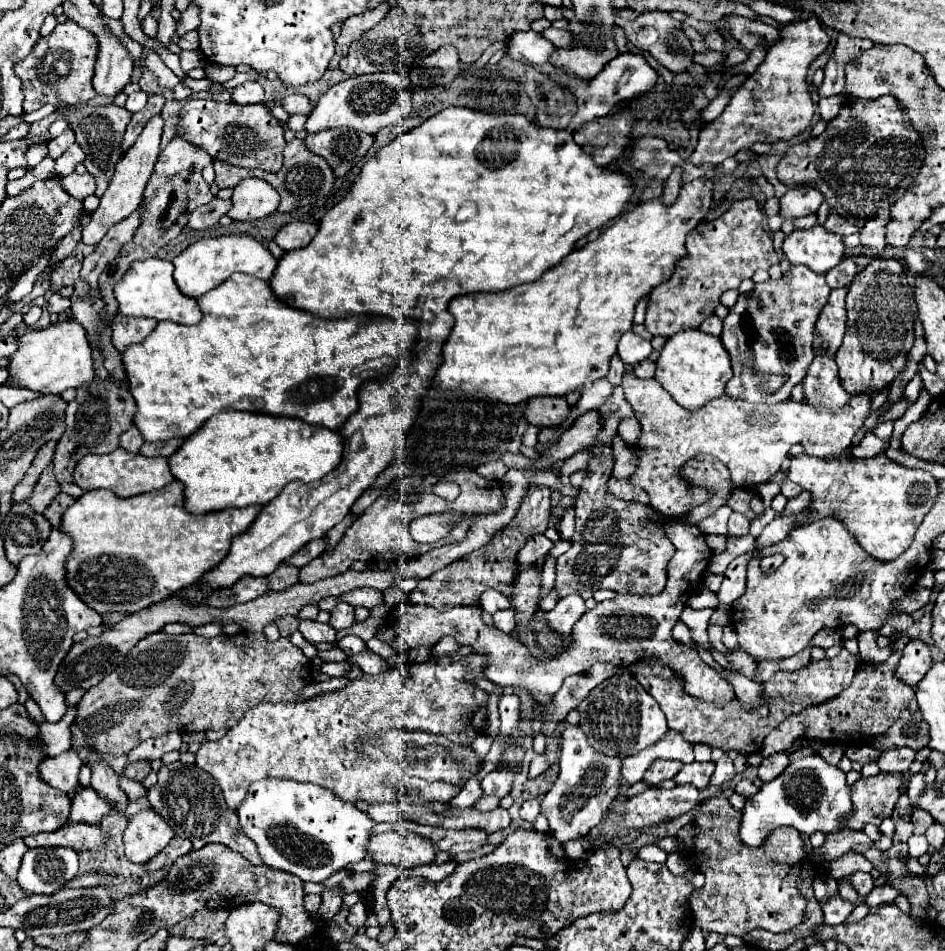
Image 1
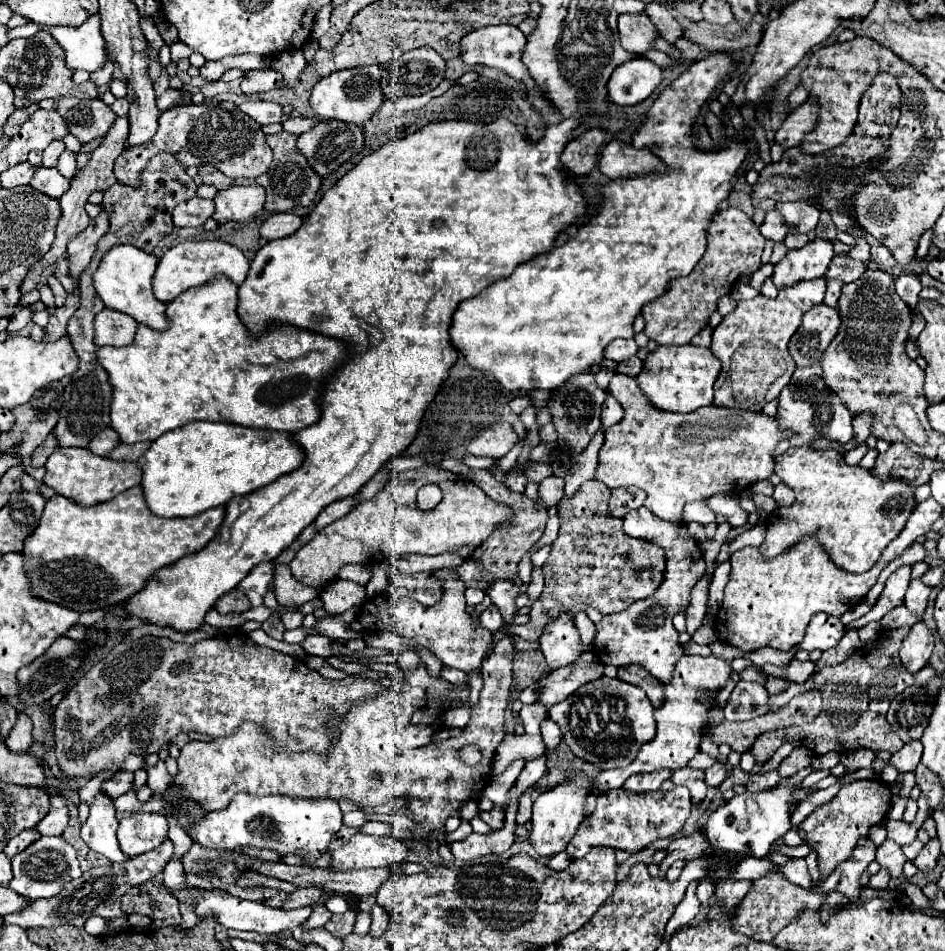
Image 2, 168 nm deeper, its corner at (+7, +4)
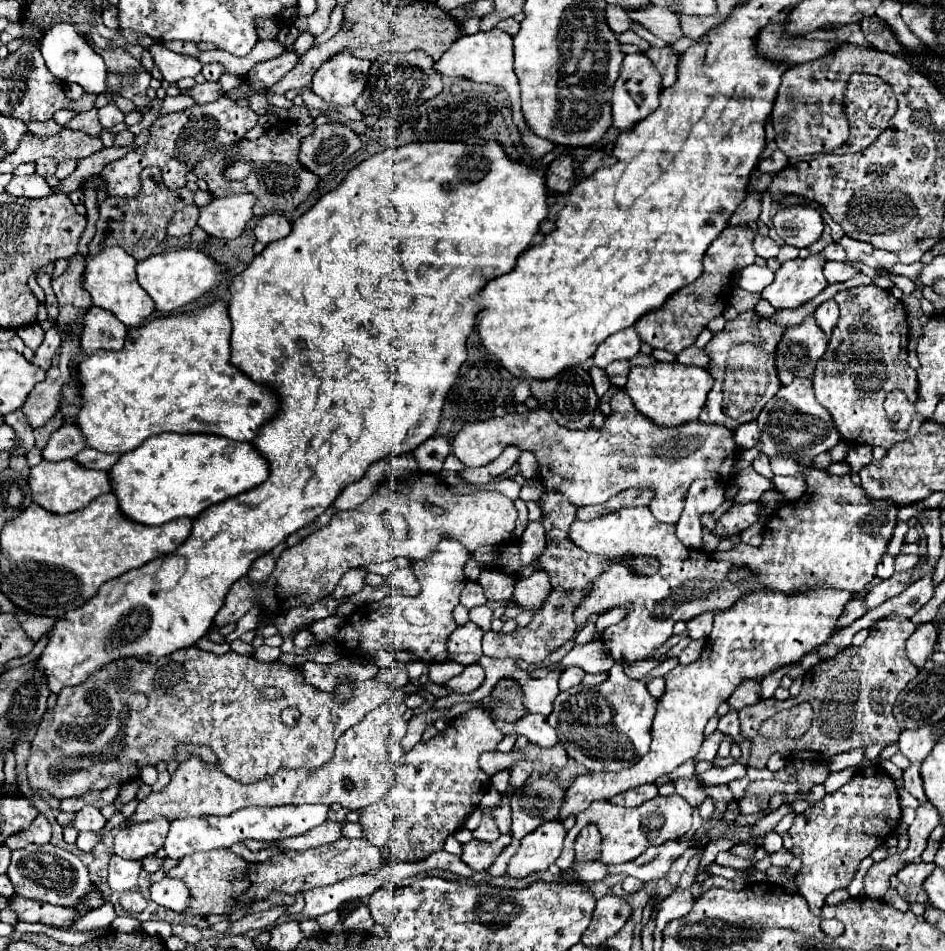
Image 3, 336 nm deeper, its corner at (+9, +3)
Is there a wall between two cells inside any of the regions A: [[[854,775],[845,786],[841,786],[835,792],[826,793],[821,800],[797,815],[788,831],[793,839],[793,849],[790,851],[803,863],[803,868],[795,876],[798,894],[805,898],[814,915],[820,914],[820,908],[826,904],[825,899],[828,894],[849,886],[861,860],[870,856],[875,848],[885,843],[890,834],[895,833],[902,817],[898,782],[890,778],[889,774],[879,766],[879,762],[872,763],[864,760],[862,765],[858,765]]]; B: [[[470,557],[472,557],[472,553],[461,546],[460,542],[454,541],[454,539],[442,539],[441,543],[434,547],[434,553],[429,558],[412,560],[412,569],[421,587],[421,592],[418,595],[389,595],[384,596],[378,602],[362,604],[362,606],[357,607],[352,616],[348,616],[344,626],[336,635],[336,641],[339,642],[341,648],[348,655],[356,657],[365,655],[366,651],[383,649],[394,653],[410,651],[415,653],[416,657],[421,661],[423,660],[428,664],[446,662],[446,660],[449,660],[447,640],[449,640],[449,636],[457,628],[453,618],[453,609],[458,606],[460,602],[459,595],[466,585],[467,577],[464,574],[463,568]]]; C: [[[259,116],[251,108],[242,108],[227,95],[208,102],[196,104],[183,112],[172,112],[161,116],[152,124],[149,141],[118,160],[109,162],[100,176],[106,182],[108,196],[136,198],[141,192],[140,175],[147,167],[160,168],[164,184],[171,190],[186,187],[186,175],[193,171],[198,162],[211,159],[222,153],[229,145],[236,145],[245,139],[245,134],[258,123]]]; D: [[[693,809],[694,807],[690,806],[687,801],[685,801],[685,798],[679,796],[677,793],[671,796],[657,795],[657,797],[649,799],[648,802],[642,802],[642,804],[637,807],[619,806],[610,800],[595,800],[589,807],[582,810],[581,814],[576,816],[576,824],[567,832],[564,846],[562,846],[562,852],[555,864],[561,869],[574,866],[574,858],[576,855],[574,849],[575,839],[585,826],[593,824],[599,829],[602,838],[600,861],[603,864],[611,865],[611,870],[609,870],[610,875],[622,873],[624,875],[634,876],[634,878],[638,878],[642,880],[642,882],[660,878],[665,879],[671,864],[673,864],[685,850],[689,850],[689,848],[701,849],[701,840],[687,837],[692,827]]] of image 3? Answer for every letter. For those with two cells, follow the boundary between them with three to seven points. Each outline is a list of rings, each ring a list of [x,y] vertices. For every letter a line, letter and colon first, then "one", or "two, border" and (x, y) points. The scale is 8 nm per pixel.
A: one
B: one
C: one
D: two, border (686, 837), (649, 846), (633, 859), (611, 865)

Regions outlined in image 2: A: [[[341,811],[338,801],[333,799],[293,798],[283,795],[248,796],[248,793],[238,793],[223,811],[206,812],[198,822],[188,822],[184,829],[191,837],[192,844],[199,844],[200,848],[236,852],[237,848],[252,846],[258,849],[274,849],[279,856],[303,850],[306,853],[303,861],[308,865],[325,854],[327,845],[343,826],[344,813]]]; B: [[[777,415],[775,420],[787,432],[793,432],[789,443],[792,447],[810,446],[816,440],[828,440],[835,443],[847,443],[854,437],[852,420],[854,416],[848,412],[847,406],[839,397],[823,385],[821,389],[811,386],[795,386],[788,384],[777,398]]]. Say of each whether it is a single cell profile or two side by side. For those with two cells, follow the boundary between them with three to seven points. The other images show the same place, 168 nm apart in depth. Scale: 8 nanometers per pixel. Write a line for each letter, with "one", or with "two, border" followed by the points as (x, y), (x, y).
A: one
B: one

